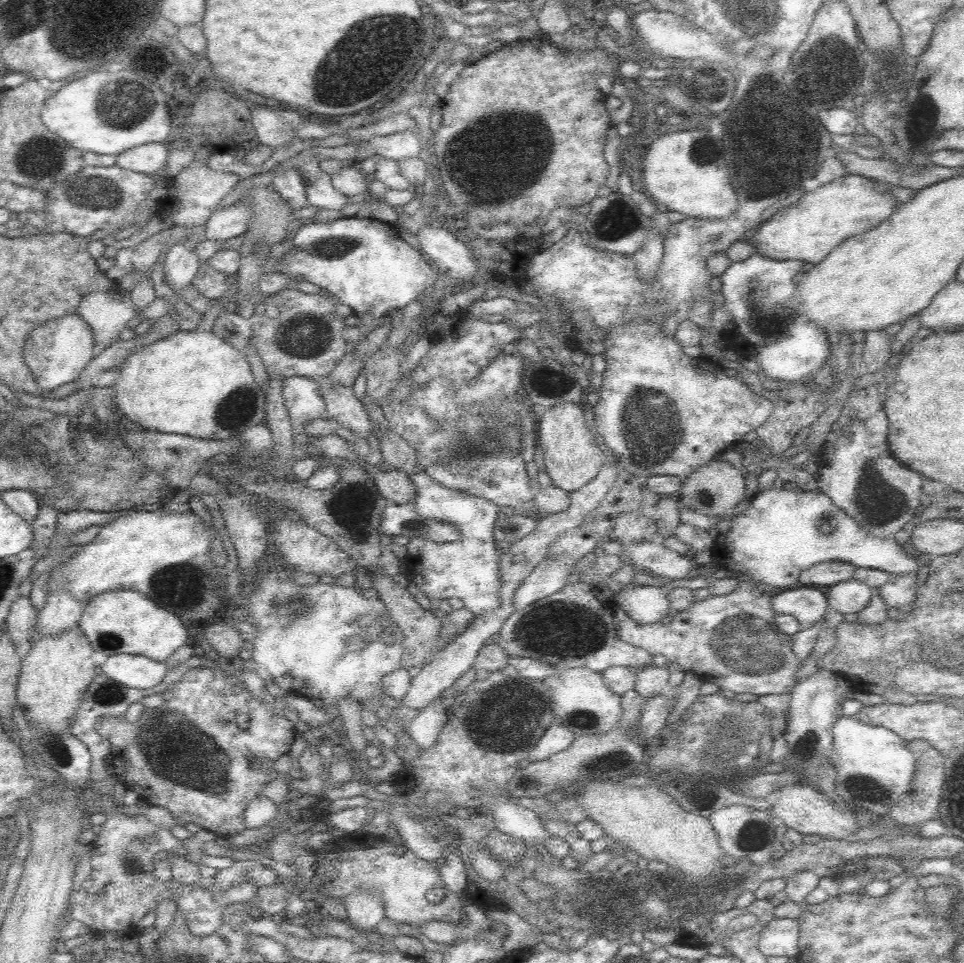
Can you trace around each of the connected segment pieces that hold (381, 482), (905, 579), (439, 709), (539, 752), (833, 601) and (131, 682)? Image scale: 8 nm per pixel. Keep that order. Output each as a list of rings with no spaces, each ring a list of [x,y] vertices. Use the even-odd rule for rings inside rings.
[[[384,470],[384,474],[379,472],[378,476],[374,475],[373,478],[376,478],[375,484],[378,492],[384,498],[393,500],[395,504],[411,503],[416,498],[417,488],[406,472]]]
[[[918,570],[909,574],[896,575],[890,581],[887,581],[878,591],[883,598],[886,607],[906,610],[919,590]]]
[[[444,696],[435,699],[416,713],[412,720],[407,722],[405,732],[422,748],[430,748],[438,740],[442,727],[447,722],[447,707],[444,705]]]
[[[554,720],[542,735],[542,738],[536,743],[536,746],[528,751],[526,758],[530,763],[548,758],[568,748],[576,737],[577,735],[566,725]]]
[[[851,579],[840,582],[826,588],[828,601],[828,613],[854,614],[860,613],[870,600],[870,596],[875,591],[874,588]]]
[[[116,654],[101,665],[100,672],[129,688],[152,688],[168,673],[165,662],[146,656]]]

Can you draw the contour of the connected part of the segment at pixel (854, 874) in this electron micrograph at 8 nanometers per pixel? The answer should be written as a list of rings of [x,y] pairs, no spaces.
[[[890,856],[853,858],[830,867],[804,902],[807,905],[820,904],[844,892],[861,892],[873,880],[889,881],[904,870],[900,862]]]

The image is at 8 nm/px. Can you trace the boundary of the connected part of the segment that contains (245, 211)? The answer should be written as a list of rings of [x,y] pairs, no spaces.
[[[236,202],[228,208],[219,208],[206,221],[203,236],[206,239],[227,241],[246,232],[253,218],[253,209],[246,203]]]

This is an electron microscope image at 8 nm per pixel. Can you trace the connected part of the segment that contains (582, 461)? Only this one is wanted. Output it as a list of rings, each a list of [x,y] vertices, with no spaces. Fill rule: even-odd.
[[[560,402],[545,410],[537,421],[534,432],[536,443],[543,450],[545,472],[551,478],[551,485],[566,492],[574,492],[581,486],[588,484],[605,462],[607,450],[598,447],[592,430],[585,420],[584,409],[576,402]]]

